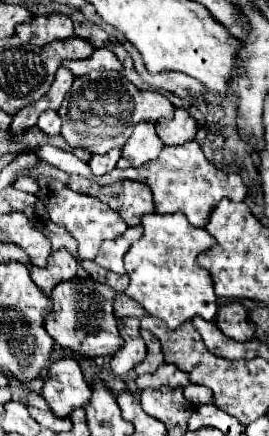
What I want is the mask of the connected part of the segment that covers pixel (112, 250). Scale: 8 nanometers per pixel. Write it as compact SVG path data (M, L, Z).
M138 225L138 227L128 227L124 235L116 237L116 239L112 239L112 241L104 241L104 245L100 247L100 253L96 255L94 261L96 261L100 267L110 269L110 271L114 271L114 273L118 273L118 275L126 273L122 259L124 259L126 251L130 249L130 245L132 245L136 239L142 237L142 233L144 233L144 229L142 229L140 225Z

